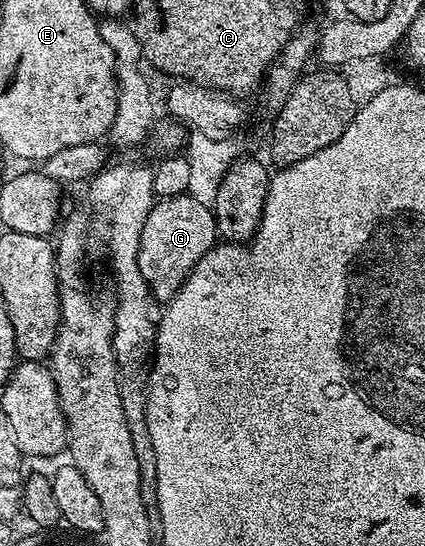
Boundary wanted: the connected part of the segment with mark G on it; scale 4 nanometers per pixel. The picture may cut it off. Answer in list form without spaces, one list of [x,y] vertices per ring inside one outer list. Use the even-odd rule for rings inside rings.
[[[192,194],[164,196],[156,199],[149,218],[141,230],[139,269],[156,301],[172,300],[187,275],[217,243],[215,213]]]

